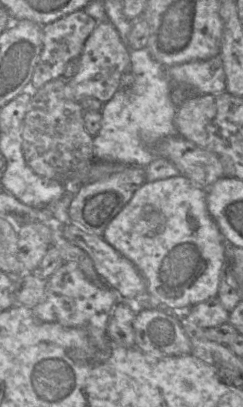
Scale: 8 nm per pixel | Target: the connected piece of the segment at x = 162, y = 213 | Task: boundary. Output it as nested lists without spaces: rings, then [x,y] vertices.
[[[179,174],[166,179],[145,182],[130,201],[111,220],[102,238],[129,259],[146,281],[147,297],[173,311],[183,313],[188,308],[218,296],[221,273],[226,263],[226,240],[207,208],[207,191]]]

